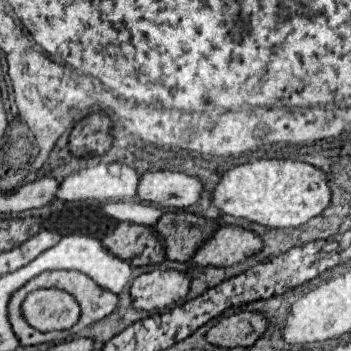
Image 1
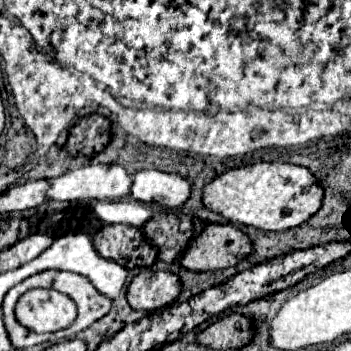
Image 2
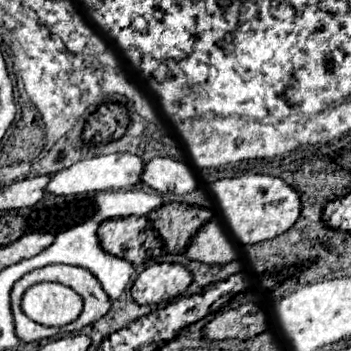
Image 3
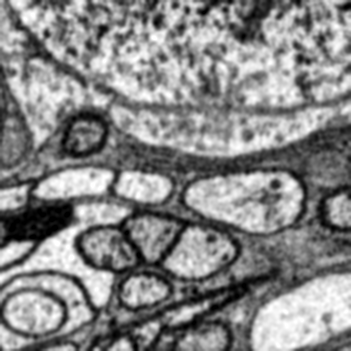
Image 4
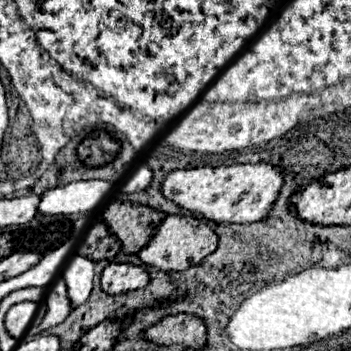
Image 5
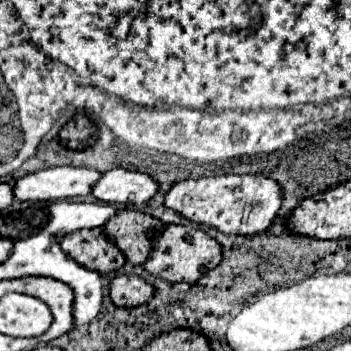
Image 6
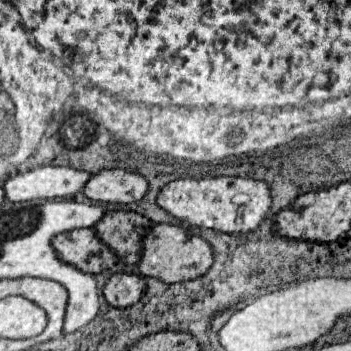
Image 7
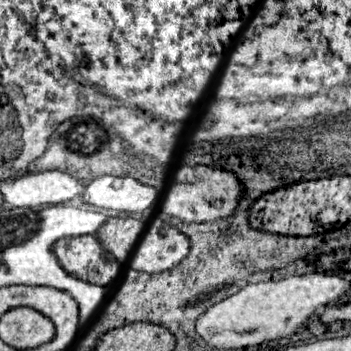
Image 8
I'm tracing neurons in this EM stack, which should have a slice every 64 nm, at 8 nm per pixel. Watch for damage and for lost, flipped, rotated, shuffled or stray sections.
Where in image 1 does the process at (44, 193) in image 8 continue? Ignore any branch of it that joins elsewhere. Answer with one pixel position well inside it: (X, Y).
(101, 181)

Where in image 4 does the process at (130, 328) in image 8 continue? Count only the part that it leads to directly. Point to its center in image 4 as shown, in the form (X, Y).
(203, 339)

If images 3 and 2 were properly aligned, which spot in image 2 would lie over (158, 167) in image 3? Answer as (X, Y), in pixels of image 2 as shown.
(139, 179)

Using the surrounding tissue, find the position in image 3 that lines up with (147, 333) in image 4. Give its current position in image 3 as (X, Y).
(155, 328)

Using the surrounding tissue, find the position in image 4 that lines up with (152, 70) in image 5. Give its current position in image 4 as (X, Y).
(139, 59)

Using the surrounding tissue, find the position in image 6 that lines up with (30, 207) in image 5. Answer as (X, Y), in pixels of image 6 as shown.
(14, 193)

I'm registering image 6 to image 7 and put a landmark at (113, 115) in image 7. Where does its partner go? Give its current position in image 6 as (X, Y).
(113, 115)

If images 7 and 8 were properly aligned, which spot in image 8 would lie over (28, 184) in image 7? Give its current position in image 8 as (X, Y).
(36, 189)

